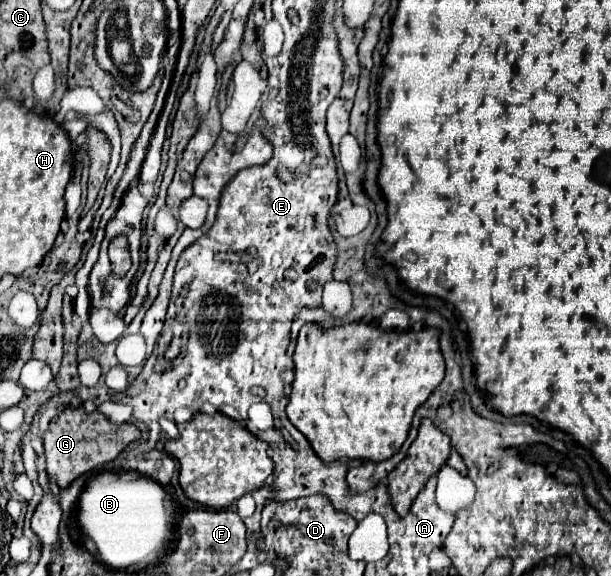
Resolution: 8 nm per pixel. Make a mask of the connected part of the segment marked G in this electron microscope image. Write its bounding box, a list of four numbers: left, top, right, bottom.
[43,406,139,490]

